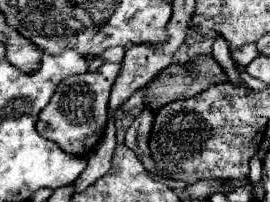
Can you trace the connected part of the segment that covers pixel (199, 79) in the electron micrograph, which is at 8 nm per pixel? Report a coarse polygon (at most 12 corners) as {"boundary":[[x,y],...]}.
{"boundary":[[213,56],[171,64],[143,94],[157,112],[189,100],[213,84],[227,82]]}

